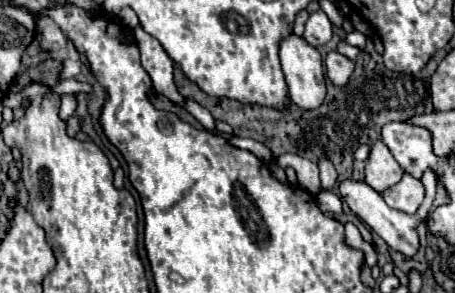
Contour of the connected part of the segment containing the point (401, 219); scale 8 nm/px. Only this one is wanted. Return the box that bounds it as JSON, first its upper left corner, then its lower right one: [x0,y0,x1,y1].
[338,168,438,256]

